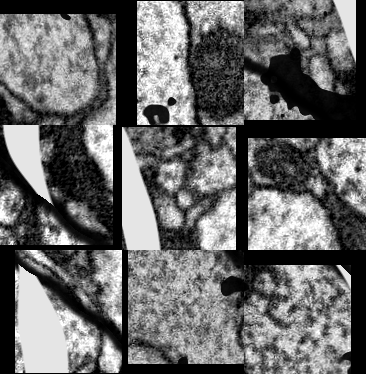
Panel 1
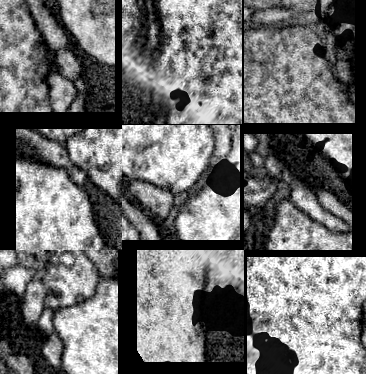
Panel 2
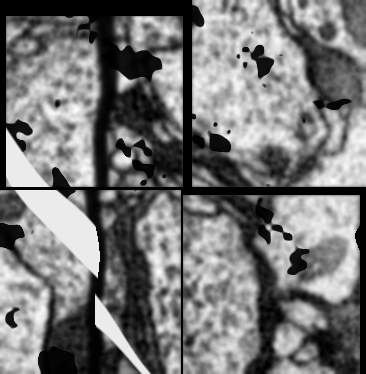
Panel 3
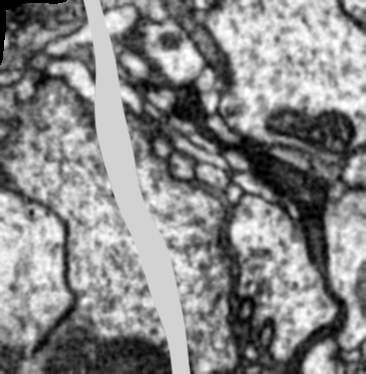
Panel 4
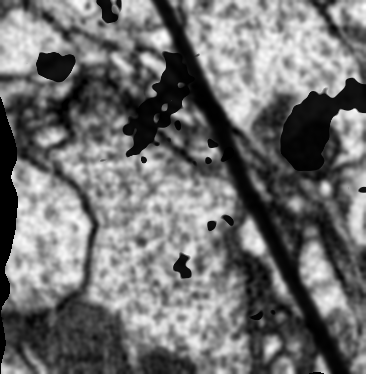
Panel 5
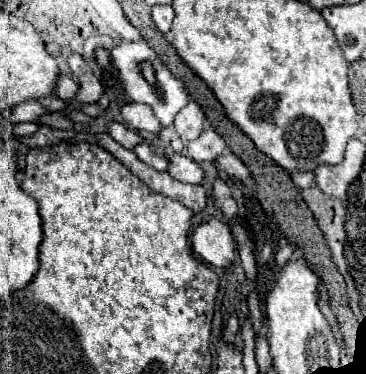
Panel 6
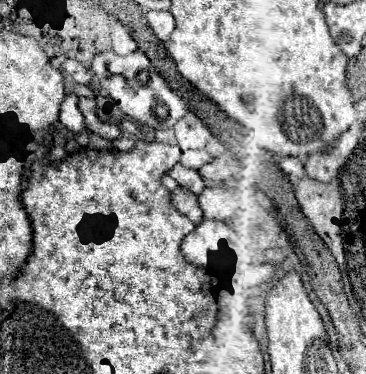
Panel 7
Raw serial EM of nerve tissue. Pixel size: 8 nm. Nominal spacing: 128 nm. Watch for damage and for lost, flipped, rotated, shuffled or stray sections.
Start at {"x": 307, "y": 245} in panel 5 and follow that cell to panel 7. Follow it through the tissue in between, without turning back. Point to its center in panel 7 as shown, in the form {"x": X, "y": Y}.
{"x": 302, "y": 363}

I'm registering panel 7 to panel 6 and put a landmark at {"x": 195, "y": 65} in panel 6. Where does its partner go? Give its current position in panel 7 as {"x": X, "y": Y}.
{"x": 194, "y": 71}

